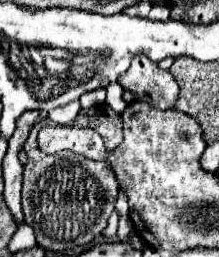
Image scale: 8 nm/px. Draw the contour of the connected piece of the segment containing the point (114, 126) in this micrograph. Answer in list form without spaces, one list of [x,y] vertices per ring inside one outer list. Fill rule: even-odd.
[[[102,104],[88,109],[82,109],[74,120],[78,127],[92,128],[100,134],[106,148],[114,150],[123,140],[123,124],[121,116],[118,116],[110,107]]]

